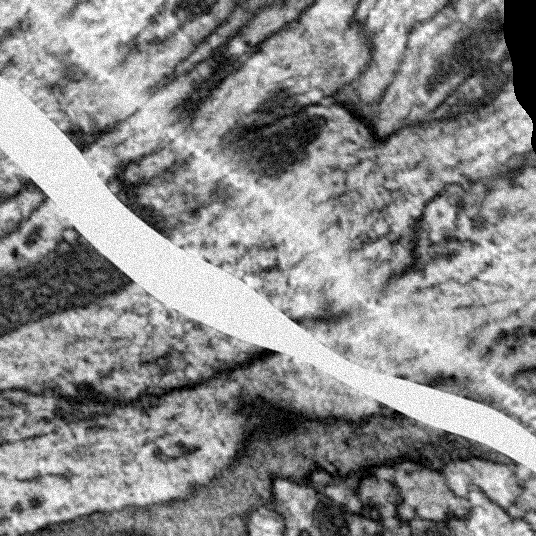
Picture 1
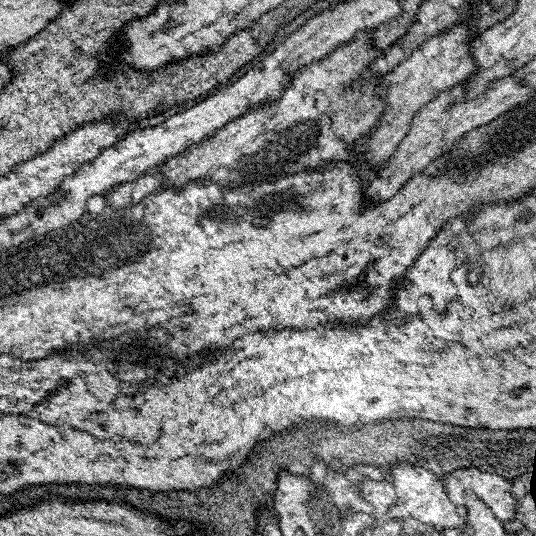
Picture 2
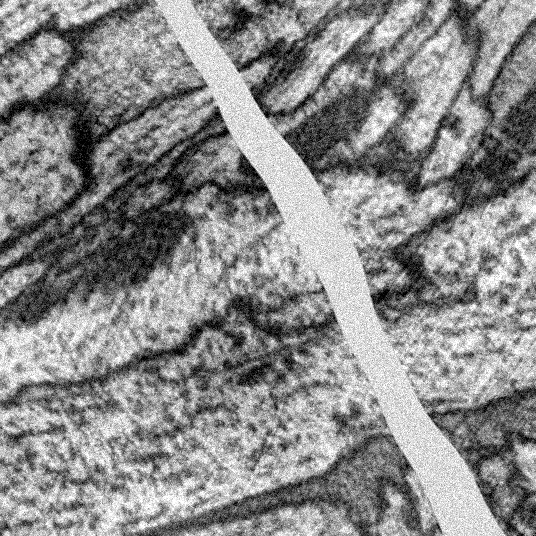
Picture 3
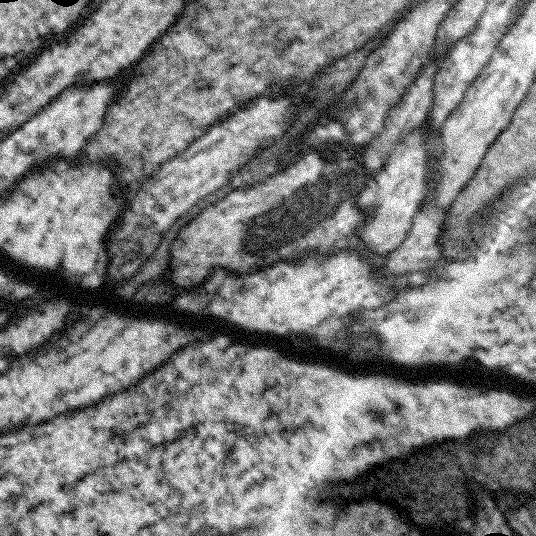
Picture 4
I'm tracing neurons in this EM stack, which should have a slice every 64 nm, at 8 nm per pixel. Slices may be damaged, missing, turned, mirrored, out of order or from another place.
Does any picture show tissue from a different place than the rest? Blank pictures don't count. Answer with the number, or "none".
none

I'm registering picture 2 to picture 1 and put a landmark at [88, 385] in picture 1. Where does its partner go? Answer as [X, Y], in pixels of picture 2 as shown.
[87, 357]

